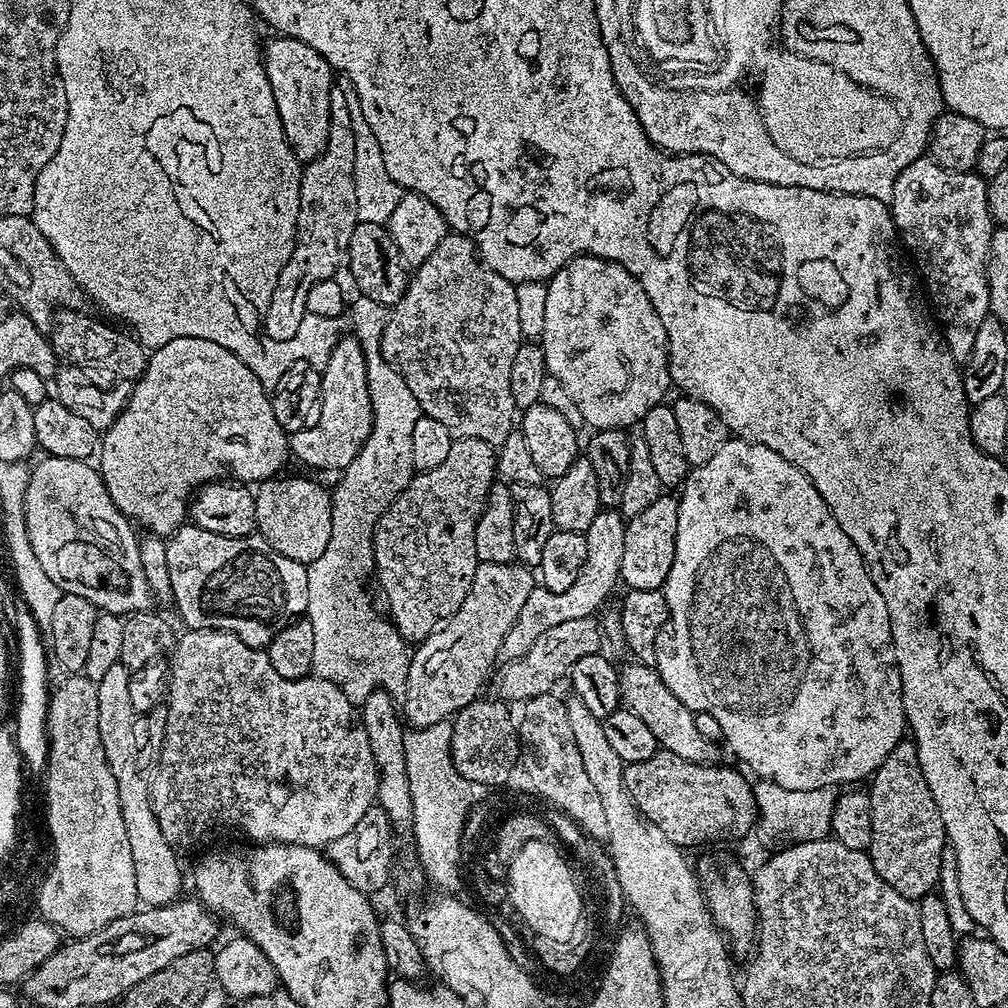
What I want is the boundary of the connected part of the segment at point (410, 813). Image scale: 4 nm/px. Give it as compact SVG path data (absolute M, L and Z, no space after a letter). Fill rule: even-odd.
M386 691L371 692L364 699L362 705L362 727L370 754L376 763L376 769L380 772L380 781L376 791L376 804L390 818L393 829L411 829L414 818L414 806L412 805L412 787L410 778L406 774L406 750L404 749L404 738L406 735L406 724L398 715L398 704L394 701L393 693ZM396 712L397 716L396 717Z

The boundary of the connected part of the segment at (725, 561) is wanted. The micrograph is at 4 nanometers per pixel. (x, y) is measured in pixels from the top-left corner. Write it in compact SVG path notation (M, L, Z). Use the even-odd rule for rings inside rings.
M730 438L710 462L695 465L685 478L678 499L678 538L674 542L674 566L663 586L668 607L668 624L658 634L656 672L670 686L670 691L692 712L714 714L722 726L722 740L745 764L753 777L769 780L786 790L835 789L836 784L852 786L855 780L867 781L886 762L890 750L906 736L902 678L896 665L896 651L890 634L890 614L878 586L864 565L864 555L846 538L846 530L838 526L834 514L822 502L822 494L814 490L810 478L770 446L752 444L749 440Z

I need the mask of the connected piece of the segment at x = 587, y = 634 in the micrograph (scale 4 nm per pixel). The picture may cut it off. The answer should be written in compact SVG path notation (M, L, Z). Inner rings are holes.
M596 616L574 618L571 622L561 622L559 626L546 630L546 634L539 636L534 646L526 650L526 654L522 654L517 660L505 663L504 669L503 667L499 669L499 672L501 671L499 699L505 702L513 702L512 700L523 702L552 692L555 684L563 676L565 679L571 673L578 658L586 658L586 654L600 652L602 648L600 643L605 643L605 640L601 621Z

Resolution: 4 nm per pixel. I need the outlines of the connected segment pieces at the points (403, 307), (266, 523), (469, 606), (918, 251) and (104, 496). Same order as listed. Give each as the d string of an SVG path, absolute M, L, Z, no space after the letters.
M449 234L442 238L442 242L438 242L434 254L430 254L430 258L426 258L426 262L415 265L408 282L408 289L405 290L404 296L391 309L386 322L386 330L382 330L380 353L387 364L394 366L394 370L398 370L398 374L402 374L402 378L406 378L406 386L410 386L414 398L418 398L418 406L423 415L434 418L437 422L442 422L442 426L446 426L446 430L450 430L450 434L457 440L482 438L482 442L498 446L502 442L506 442L508 435L514 431L514 421L518 416L516 403L510 394L510 366L514 366L514 354L518 354L521 343L516 285L506 278L502 278L502 274L498 274L484 265L484 261L480 259L480 253L476 251L476 243L471 236L467 234Z
M283 476L265 480L255 489L258 506L256 526L259 535L274 550L278 550L278 554L307 566L322 556L330 542L333 526L331 495L318 483L302 476Z
M519 562L477 563L472 592L466 594L462 606L425 640L419 641L411 653L402 712L413 729L429 728L455 717L478 699L492 667L493 672L497 667L502 642L510 634L522 606L526 606L533 587L533 569Z
M921 158L910 162L906 170L896 175L892 187L890 211L892 222L896 225L899 243L902 248L904 243L905 250L912 255L912 260L920 271L920 280L928 291L928 300L932 303L931 311L934 313L935 323L942 329L942 343L957 362L963 362L968 359L968 354L973 349L977 326L990 316L988 283L984 267L988 261L994 225L988 209L988 181L975 171L946 170L930 158Z
M45 455L40 459L44 460L38 461L31 469L31 476L25 490L24 508L26 530L29 531L30 546L33 547L34 555L38 558L39 565L41 565L42 570L46 572L46 576L50 578L50 581L56 583L63 593L69 592L70 594L78 594L78 598L86 598L86 602L90 602L100 612L109 612L115 616L127 618L131 616L133 612L149 611L149 609L153 607L154 597L150 586L146 582L146 574L142 570L140 541L137 533L132 533L133 525L130 523L129 517L122 515L118 510L118 506L114 506L114 502L106 490L104 480L100 477L99 471L86 460L58 458L57 456L50 455Z

